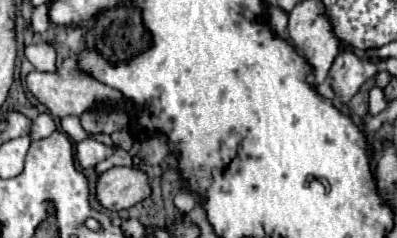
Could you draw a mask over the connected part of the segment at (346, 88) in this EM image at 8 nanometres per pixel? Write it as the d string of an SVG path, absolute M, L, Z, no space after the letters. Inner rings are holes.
M340 52L330 68L330 88L344 108L358 88L376 74L376 66L368 60L360 60L352 52Z

